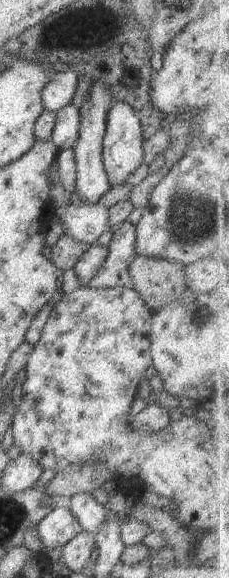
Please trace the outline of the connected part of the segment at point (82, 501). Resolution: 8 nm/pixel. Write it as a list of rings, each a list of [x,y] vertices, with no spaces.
[[[79,492],[75,496],[71,496],[69,504],[69,512],[77,518],[77,522],[81,524],[84,532],[89,532],[93,535],[93,532],[97,532],[99,524],[105,522],[107,518],[119,519],[119,515],[116,512],[107,510],[104,506],[101,506],[91,494],[87,492]]]

